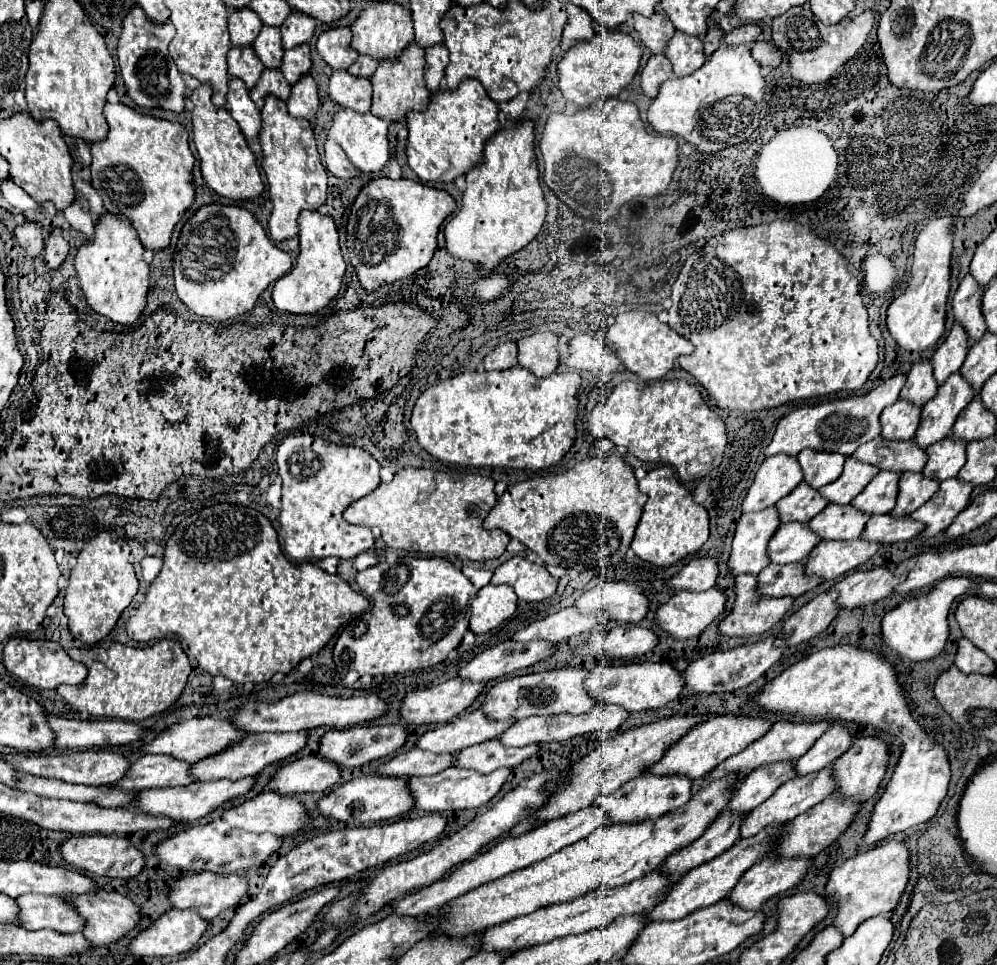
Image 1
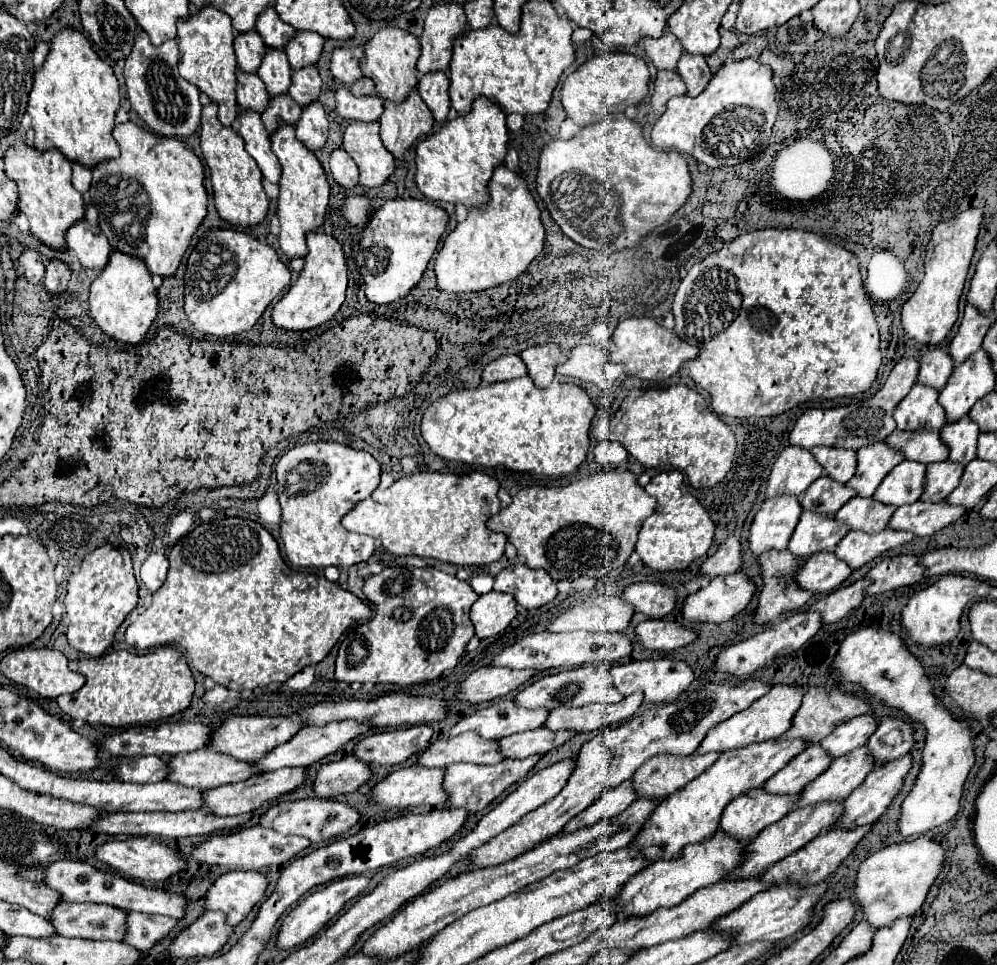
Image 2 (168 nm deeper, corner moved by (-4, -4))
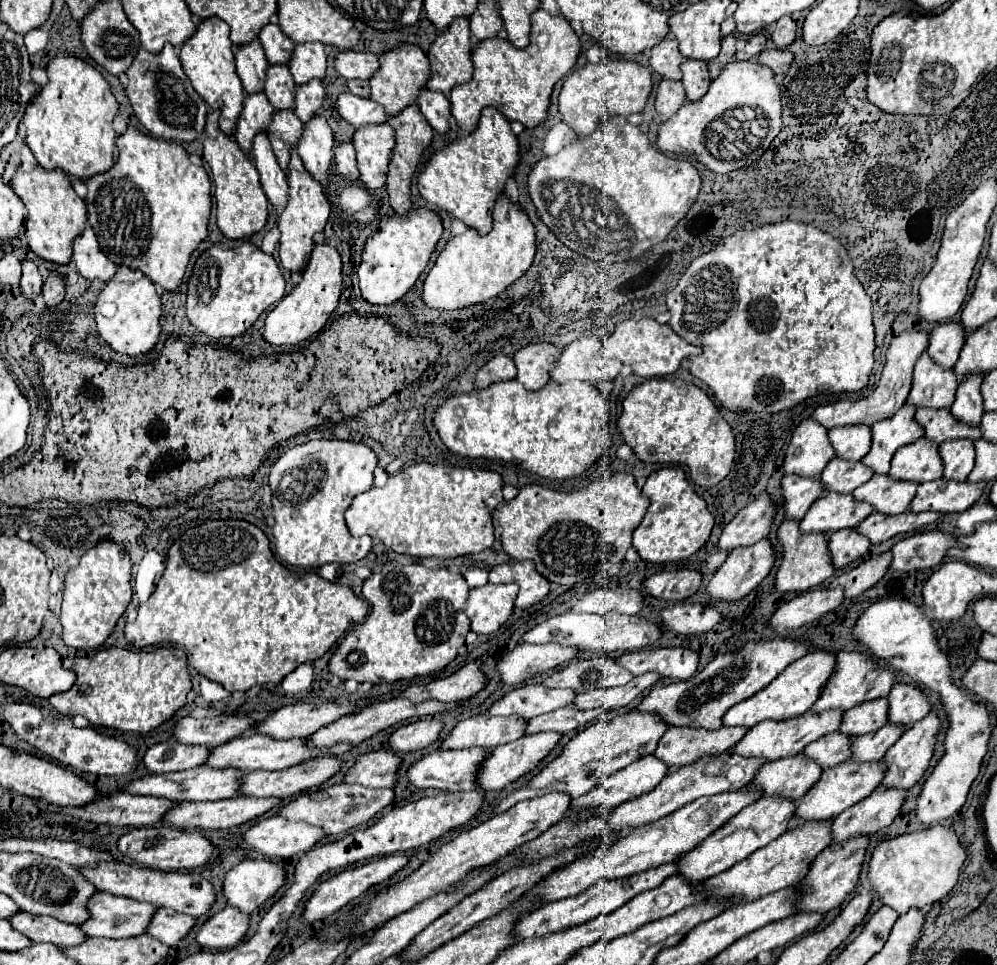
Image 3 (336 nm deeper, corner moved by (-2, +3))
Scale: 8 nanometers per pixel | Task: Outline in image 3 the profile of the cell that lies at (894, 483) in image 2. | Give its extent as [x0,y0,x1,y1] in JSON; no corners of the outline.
[888,438,942,484]

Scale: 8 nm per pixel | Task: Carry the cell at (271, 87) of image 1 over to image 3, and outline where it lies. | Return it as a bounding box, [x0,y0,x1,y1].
[268,110,302,170]

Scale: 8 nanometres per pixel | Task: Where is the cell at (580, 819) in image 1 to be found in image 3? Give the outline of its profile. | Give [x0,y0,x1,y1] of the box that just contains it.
[572,754,668,810]

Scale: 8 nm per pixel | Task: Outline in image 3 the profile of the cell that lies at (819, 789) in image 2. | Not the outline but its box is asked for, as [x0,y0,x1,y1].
[850,724,904,762]

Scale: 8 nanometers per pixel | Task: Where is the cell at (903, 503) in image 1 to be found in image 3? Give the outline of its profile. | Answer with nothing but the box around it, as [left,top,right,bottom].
[940,440,974,482]

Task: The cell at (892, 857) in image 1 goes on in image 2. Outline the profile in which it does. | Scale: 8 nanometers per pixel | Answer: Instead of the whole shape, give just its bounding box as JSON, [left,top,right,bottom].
[854,835,946,929]

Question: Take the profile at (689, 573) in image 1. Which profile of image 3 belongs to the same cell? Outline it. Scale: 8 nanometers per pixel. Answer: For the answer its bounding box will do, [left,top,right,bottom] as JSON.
[718,494,774,552]

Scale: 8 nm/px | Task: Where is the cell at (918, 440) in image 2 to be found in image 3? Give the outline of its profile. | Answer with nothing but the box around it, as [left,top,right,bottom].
[914,408,980,444]

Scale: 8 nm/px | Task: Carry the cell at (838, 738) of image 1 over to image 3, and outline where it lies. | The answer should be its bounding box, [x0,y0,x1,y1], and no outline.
[838,698,888,736]

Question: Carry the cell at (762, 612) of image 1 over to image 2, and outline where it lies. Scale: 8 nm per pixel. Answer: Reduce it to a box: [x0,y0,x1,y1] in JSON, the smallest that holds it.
[754,549,814,623]

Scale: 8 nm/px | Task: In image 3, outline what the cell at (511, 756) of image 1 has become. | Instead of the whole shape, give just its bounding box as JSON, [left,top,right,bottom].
[524,706,606,736]

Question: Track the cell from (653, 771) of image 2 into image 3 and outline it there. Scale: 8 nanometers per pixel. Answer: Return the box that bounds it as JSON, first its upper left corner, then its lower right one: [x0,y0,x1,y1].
[654,728,748,770]

